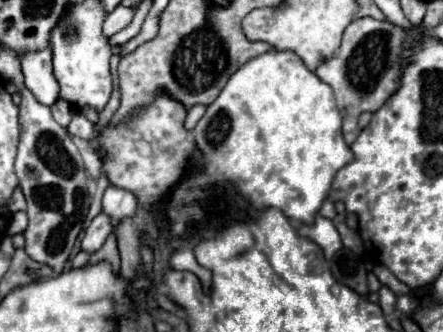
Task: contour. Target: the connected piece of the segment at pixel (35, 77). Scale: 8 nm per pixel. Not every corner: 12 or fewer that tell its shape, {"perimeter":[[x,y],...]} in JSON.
{"perimeter":[[51,48],[21,54],[25,86],[53,106],[59,84]]}

